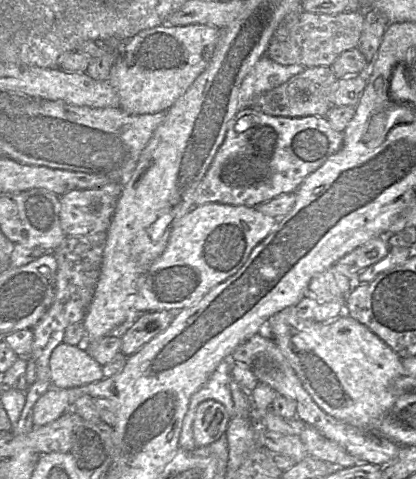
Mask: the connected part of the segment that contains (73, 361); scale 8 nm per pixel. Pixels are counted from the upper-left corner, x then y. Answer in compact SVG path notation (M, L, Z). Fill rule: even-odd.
M59 344L49 360L52 387L69 389L87 385L103 378L102 366L83 348Z

